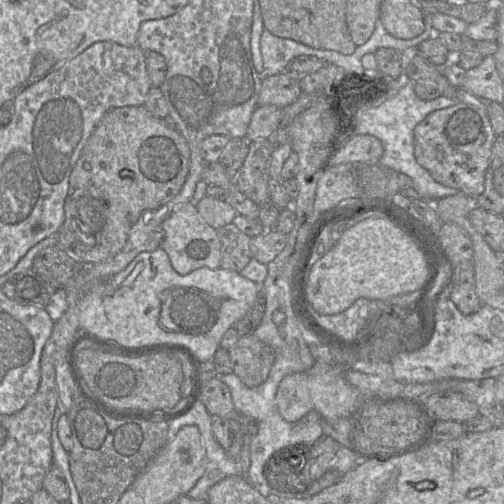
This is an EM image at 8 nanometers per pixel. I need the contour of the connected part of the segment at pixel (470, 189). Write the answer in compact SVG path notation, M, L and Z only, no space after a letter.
M457 101L450 107L429 113L415 127L414 156L436 182L477 198L484 191L485 173L495 137L483 109Z

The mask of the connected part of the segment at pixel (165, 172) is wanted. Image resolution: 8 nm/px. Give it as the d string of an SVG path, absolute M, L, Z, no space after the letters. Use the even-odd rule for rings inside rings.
M144 105L111 109L88 139L71 172L64 205L65 221L57 232L56 246L86 265L94 265L112 258L125 246L130 230L142 212L157 209L179 194L189 173L189 163L189 146L168 120L153 116ZM99 219L104 219L104 224L101 223L101 229L94 231L94 221L99 222Z

